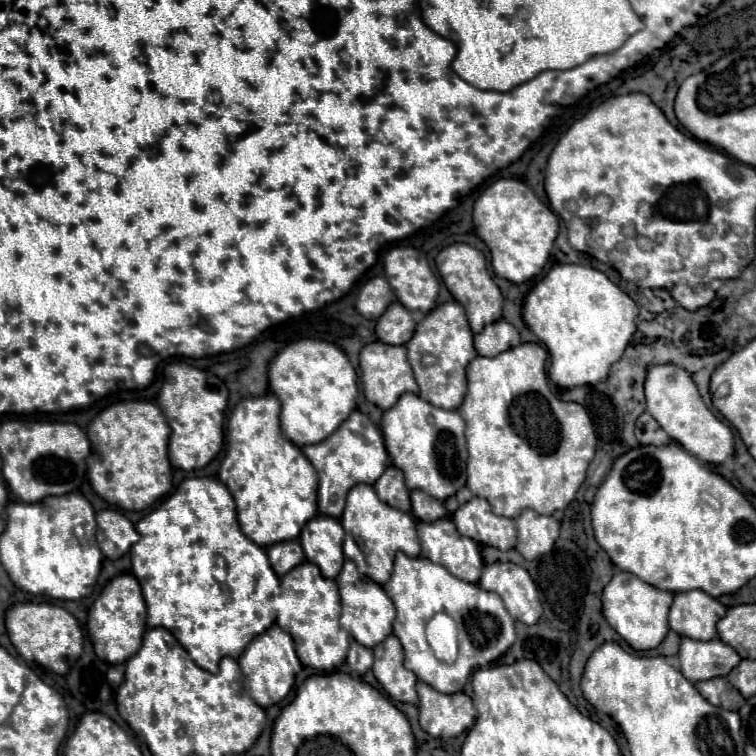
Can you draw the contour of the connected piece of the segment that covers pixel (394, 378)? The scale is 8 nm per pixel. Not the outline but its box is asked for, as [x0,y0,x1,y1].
[361,342,419,410]

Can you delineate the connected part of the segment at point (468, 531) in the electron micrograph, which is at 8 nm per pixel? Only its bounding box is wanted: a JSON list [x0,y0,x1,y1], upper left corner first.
[453,498,517,550]

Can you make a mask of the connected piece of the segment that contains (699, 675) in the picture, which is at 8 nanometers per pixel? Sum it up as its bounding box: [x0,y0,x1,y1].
[679,638,739,684]

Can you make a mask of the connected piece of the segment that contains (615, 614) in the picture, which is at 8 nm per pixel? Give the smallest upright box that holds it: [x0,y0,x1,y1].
[603,572,673,652]

